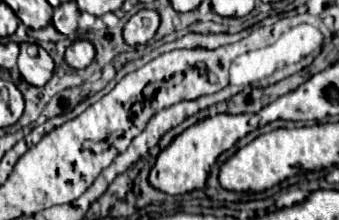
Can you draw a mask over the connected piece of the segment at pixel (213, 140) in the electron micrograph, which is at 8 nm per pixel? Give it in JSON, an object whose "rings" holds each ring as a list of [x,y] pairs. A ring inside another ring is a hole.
{"rings":[[[220,113],[214,117],[206,117],[192,127],[184,129],[180,135],[172,139],[172,143],[160,151],[156,163],[148,175],[148,183],[164,193],[182,195],[192,189],[202,189],[208,177],[210,167],[218,159],[222,151],[228,151],[240,137],[246,135],[246,117],[244,115],[228,115]],[[242,127],[242,129],[240,129]]]}

